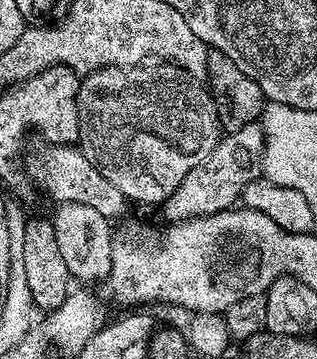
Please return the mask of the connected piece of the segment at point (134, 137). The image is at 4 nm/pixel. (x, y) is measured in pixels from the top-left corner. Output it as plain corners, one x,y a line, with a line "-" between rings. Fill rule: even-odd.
175,65
91,71
80,80
78,117
80,150
133,204
167,203
186,173
202,165
222,138
211,95

